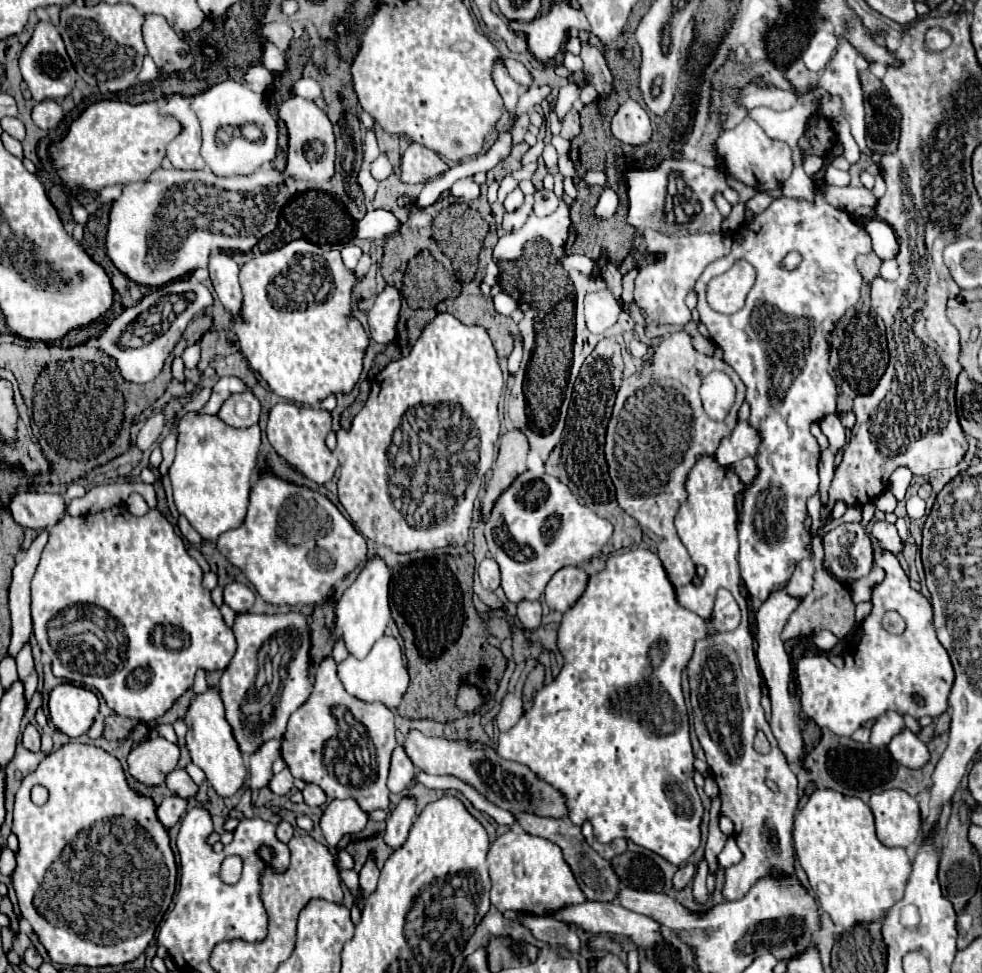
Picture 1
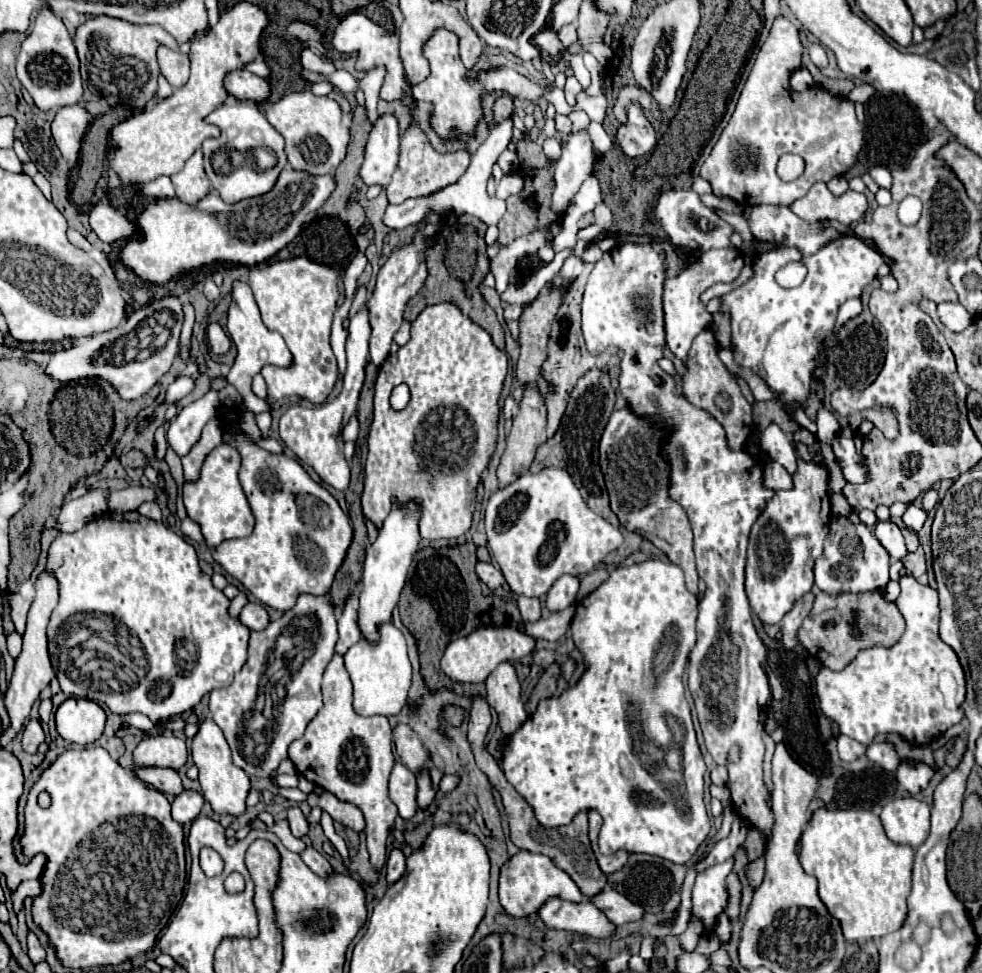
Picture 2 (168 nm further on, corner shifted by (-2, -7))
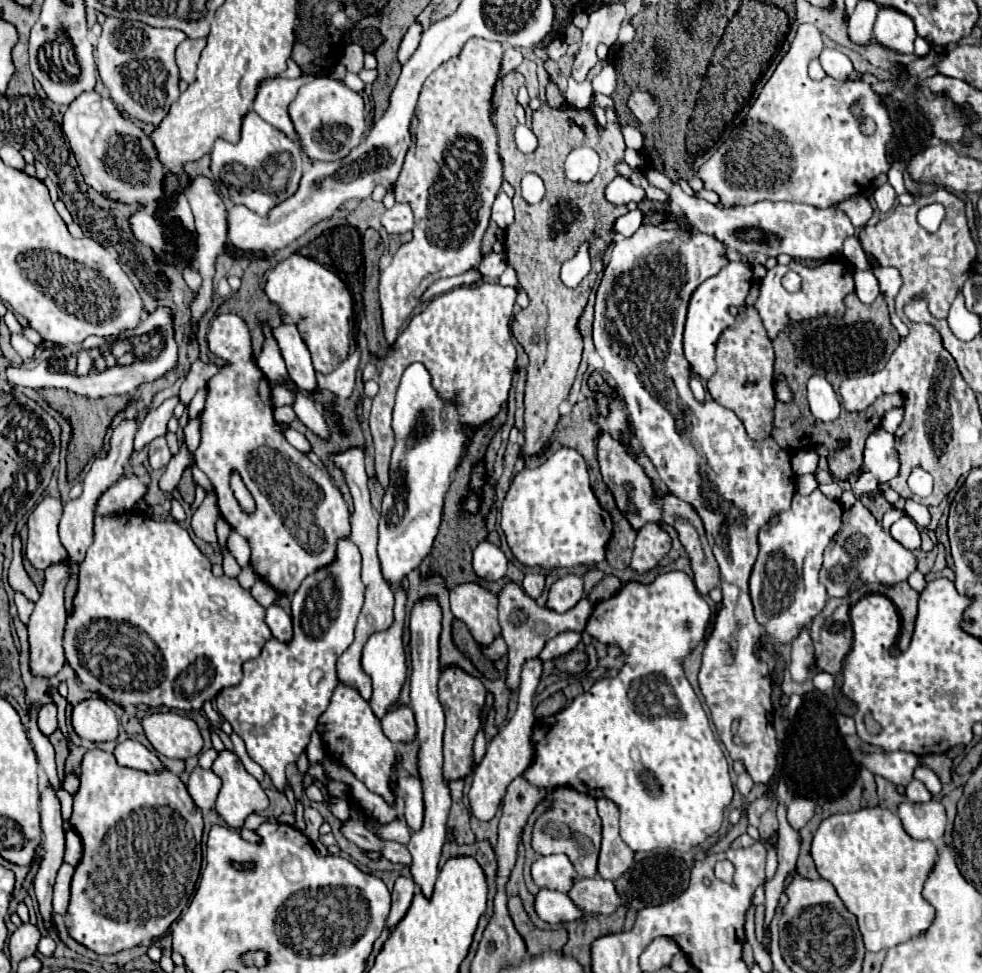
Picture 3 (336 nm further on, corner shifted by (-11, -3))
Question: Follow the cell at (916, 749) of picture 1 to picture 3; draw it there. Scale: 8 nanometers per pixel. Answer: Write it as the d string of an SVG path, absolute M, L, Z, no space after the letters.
M912 780L908 786L906 786L906 798L910 802L928 802L932 798L932 794L928 792L928 788L924 786L924 782L920 780Z

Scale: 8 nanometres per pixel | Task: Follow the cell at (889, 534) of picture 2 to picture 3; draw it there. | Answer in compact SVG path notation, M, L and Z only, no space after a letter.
M902 518L892 524L890 534L894 540L898 540L906 550L918 550L920 548L920 532L914 524L914 520Z

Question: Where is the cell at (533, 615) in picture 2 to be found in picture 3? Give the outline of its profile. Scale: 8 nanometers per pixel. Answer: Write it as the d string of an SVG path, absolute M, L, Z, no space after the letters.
M530 574L530 576L524 576L524 592L530 596L530 598L540 598L542 592L544 592L544 576L542 574Z

